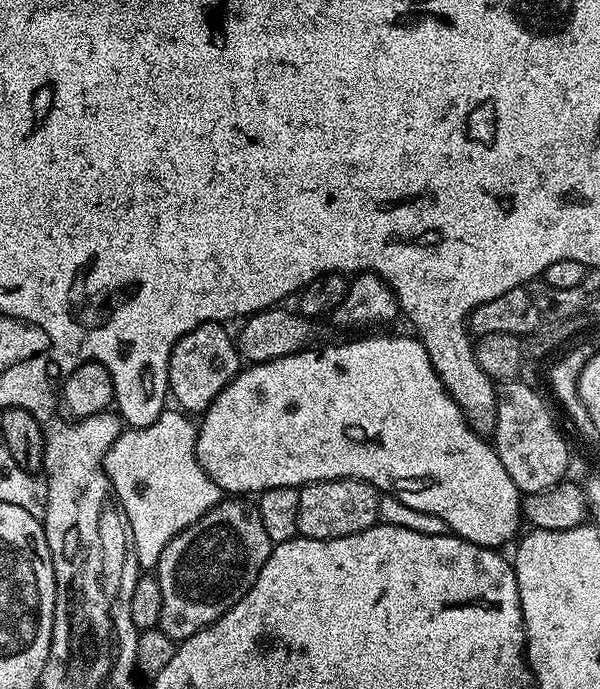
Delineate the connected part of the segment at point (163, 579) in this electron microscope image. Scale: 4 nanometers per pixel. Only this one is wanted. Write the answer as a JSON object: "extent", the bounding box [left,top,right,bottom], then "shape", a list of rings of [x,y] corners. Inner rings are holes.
{"extent":[154,498,273,641],"shape":[[[224,498],[198,522],[186,526],[162,550],[154,569],[162,586],[159,628],[174,641],[189,640],[210,626],[250,590],[270,558],[273,542],[262,527],[262,514],[248,498]]]}

